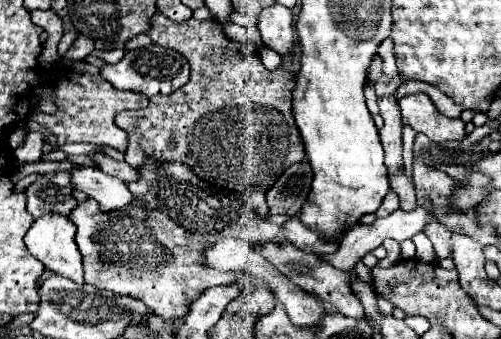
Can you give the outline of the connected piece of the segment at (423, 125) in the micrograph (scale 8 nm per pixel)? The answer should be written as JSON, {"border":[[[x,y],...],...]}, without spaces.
{"border":[[[426,94],[406,96],[398,102],[398,106],[402,112],[402,122],[412,126],[416,132],[426,134],[434,142],[464,140],[468,136],[462,118],[442,116]]]}

